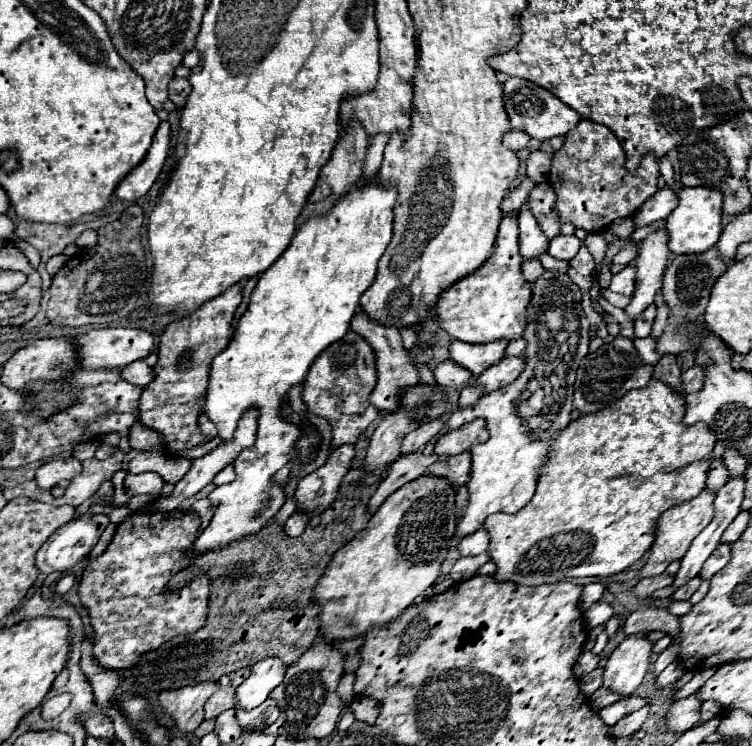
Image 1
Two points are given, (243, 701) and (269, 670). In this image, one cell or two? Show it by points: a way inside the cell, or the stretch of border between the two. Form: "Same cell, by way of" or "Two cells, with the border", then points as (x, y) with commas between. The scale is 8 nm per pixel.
Same cell, by way of (259, 689)

